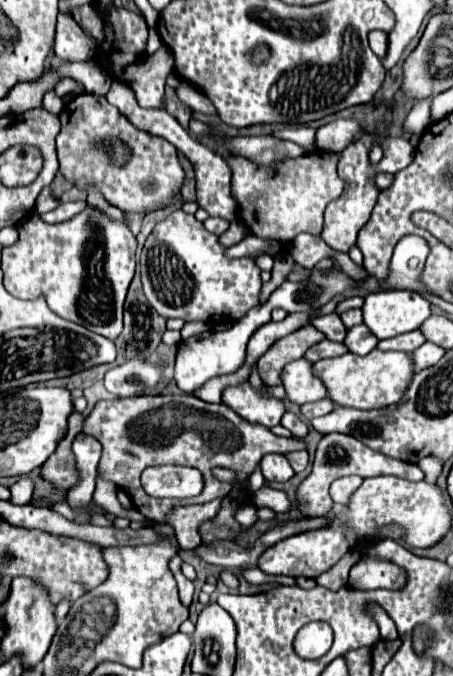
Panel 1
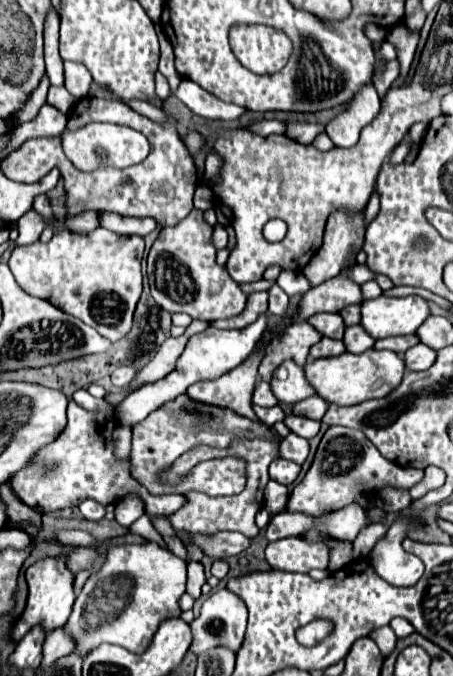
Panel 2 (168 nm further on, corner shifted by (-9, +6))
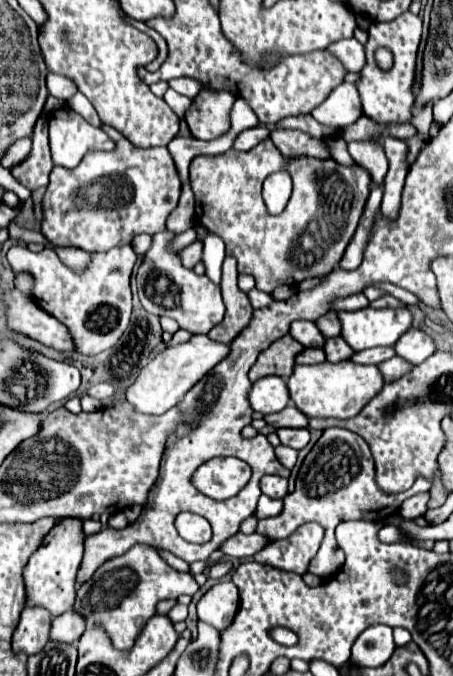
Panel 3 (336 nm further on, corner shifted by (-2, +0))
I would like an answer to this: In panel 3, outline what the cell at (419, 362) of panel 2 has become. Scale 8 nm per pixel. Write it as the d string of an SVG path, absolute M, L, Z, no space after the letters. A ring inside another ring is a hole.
M393 357L393 359L385 361L385 363L379 363L379 367L381 367L381 373L385 375L387 383L395 381L395 379L401 379L403 375L407 375L413 369L413 365L409 361L405 361L405 359L401 359L401 357Z

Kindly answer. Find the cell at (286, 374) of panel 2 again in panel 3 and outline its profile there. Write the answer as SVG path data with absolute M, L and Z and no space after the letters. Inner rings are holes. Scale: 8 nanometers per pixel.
M277 375L265 377L257 383L253 383L253 389L249 393L249 403L251 403L253 411L259 411L261 415L277 413L277 411L285 409L289 405L289 401L291 401L291 397L289 397L287 383Z

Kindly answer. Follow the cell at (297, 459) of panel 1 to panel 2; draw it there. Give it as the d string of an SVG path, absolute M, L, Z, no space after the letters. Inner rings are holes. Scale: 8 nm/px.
M290 433L280 443L280 457L288 459L288 461L296 461L298 465L302 465L308 457L308 441Z

